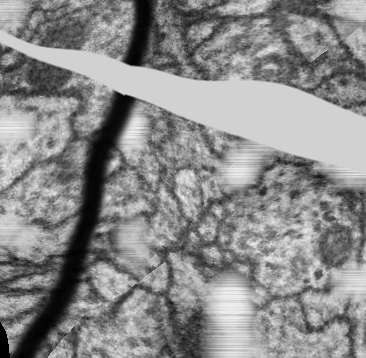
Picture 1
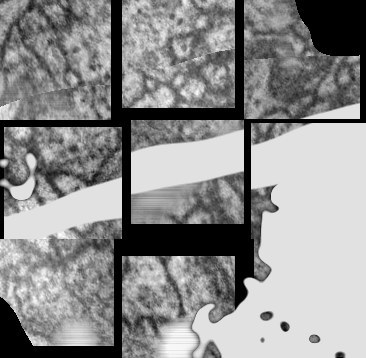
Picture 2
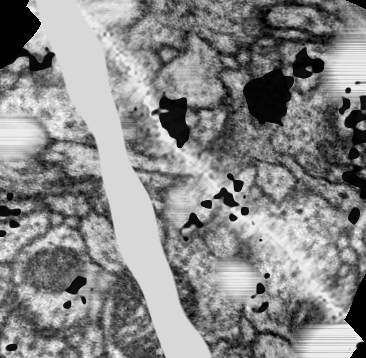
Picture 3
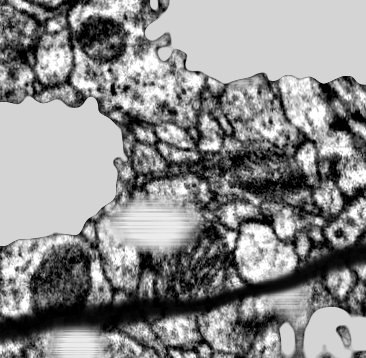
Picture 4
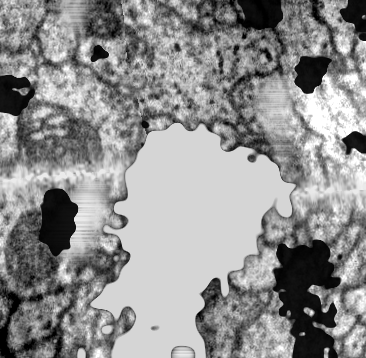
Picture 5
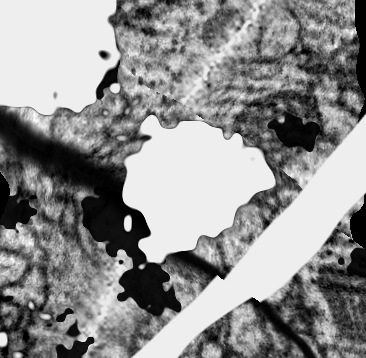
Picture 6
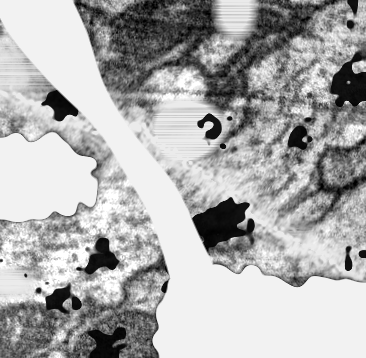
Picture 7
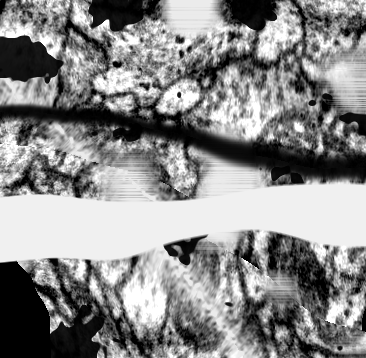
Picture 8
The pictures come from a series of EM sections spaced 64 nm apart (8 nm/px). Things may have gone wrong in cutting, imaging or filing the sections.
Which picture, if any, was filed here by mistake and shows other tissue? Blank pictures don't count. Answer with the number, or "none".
7

